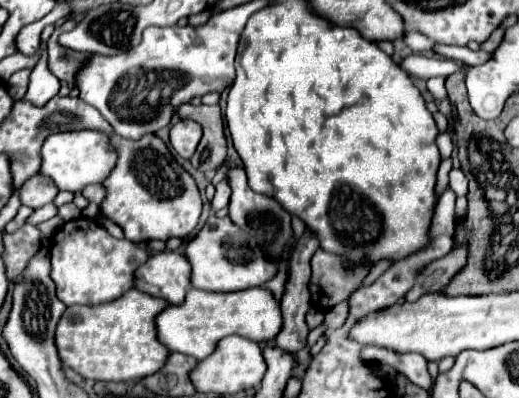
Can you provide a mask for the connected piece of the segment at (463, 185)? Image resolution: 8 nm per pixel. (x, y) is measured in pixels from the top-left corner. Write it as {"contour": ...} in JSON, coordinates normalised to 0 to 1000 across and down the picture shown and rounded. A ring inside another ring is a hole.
{"contour":[[[869,425],[869,435],[865,435],[865,450],[869,450],[869,460],[865,460],[865,470],[881,485],[881,490],[900,490],[900,445],[892,440],[892,430],[888,425]]]}

